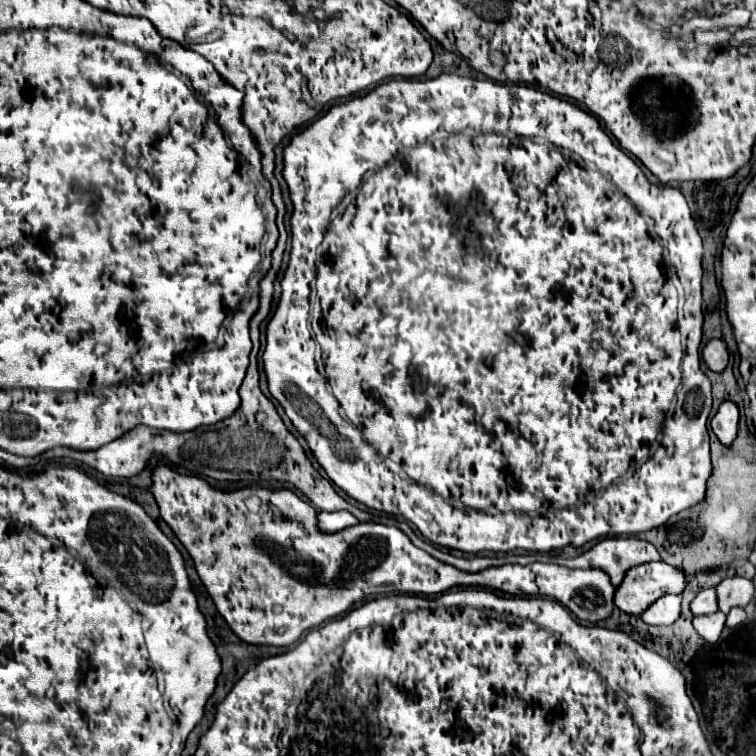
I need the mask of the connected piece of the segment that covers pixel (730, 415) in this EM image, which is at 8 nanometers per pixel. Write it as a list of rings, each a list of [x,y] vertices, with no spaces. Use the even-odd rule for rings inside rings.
[[[723,401],[715,417],[711,419],[711,429],[719,437],[723,445],[731,445],[737,437],[737,423],[739,423],[739,409],[733,401]]]

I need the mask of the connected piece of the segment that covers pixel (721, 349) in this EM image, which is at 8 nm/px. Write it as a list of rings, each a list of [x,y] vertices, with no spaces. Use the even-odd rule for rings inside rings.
[[[711,339],[705,347],[703,347],[703,361],[713,369],[713,371],[723,371],[727,367],[729,361],[729,351],[723,339]]]

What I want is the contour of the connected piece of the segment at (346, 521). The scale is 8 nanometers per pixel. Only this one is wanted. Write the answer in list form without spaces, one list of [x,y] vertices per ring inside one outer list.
[[[319,511],[317,513],[317,519],[319,519],[319,527],[323,531],[341,531],[345,527],[353,527],[359,523],[357,517],[353,517],[349,511],[335,511],[335,513],[325,513],[325,511]]]

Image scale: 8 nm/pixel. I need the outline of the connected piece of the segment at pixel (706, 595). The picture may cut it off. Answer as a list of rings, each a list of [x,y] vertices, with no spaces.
[[[705,589],[705,591],[701,591],[701,593],[693,599],[693,603],[691,603],[691,611],[693,611],[693,615],[709,615],[709,613],[719,611],[715,589]]]

